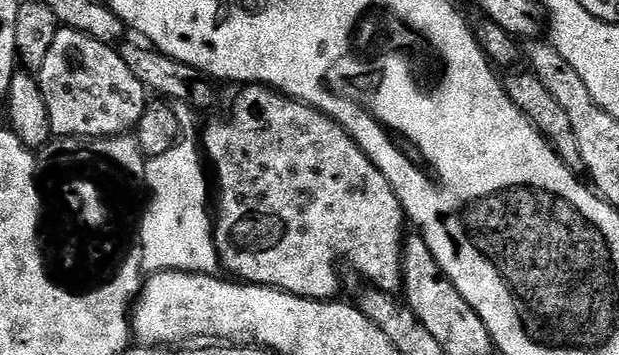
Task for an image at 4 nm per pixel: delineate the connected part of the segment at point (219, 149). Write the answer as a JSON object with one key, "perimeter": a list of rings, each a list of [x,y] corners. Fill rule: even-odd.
{"perimeter":[[[247,86],[235,96],[231,104],[231,113],[215,120],[201,132],[201,148],[208,165],[215,167],[215,180],[219,183],[219,212],[214,213],[215,249],[219,255],[220,265],[232,272],[232,277],[249,284],[264,284],[267,288],[280,288],[283,292],[292,292],[294,296],[303,296],[307,300],[330,301],[339,292],[339,268],[335,264],[348,264],[355,272],[364,276],[370,287],[380,292],[395,294],[403,286],[403,241],[405,231],[405,213],[393,186],[377,170],[375,163],[361,150],[361,146],[339,123],[326,116],[321,110],[311,108],[299,100],[284,96],[281,92],[262,86]]]}

